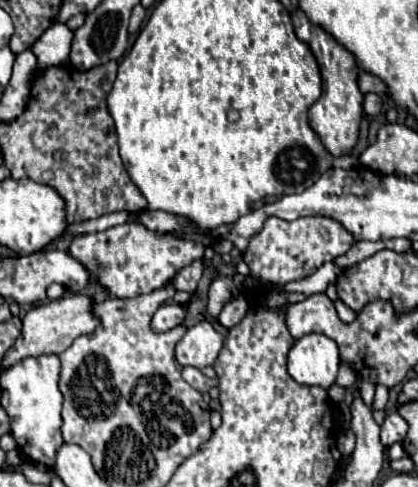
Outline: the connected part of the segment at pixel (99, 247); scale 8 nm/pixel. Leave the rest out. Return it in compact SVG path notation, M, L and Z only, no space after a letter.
M128 222L104 232L82 234L70 244L70 256L76 258L90 272L90 278L106 288L114 298L132 298L164 288L174 280L178 270L200 260L202 254L202 242L184 240L176 234L158 234L140 222Z

